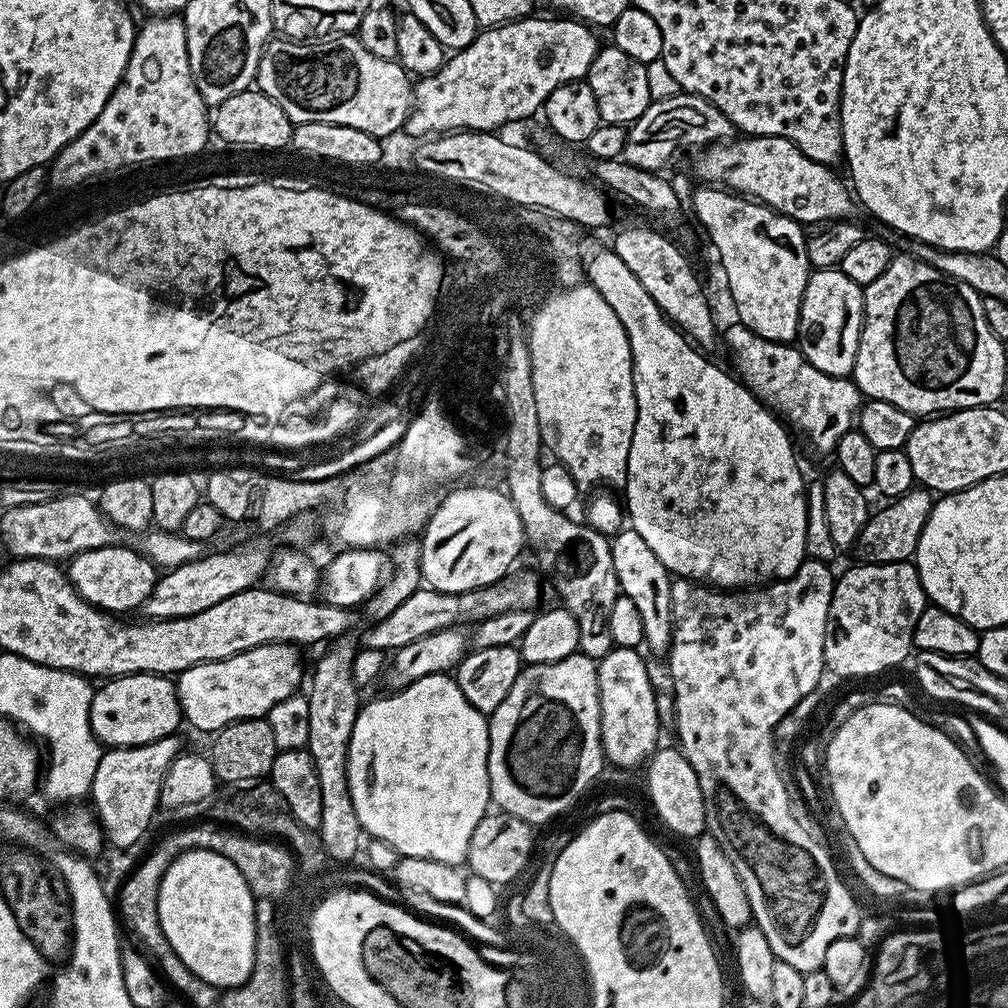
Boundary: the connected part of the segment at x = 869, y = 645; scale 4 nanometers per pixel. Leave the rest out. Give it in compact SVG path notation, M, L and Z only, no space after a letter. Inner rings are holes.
M903 560L897 564L865 564L857 563L857 568L848 568L844 573L836 576L836 586L832 601L830 602L830 639L824 647L824 666L829 673L832 672L836 676L876 676L879 672L884 672L887 668L892 668L895 664L900 664L908 655L911 657L914 652L912 638L914 636L914 626L918 622L918 614L922 614L922 610L929 607L930 601L928 595L922 590L922 582L918 578L918 570L915 563Z

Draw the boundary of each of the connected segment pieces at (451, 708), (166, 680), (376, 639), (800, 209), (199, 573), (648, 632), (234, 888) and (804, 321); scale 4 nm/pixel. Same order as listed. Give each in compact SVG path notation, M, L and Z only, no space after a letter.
M448 674L418 678L418 682L399 690L389 691L387 694L389 696L380 696L377 700L370 701L369 704L367 701L361 707L356 715L354 734L350 738L348 747L350 798L354 802L354 810L361 829L371 839L389 844L400 856L413 856L443 864L463 865L468 859L468 847L470 838L474 834L474 826L478 826L478 822L482 822L482 818L488 815L492 804L490 778L488 777L488 716L474 706L470 706L470 702L466 702L466 694L462 694L455 679Z
M135 672L129 676L105 679L93 694L90 703L90 726L101 744L108 748L133 748L158 738L175 736L181 730L182 717L175 679L153 672Z
M510 570L503 578L465 592L436 592L427 586L417 588L394 614L371 623L364 634L364 644L372 652L391 654L402 646L410 646L426 634L457 626L474 626L494 614L506 614L506 610L526 610L532 612L540 600L540 576L536 572L516 572Z
M750 136L747 138L729 139L727 142L710 144L699 153L700 156L692 164L692 172L708 186L719 186L729 189L741 196L749 197L767 208L773 208L783 216L797 220L801 226L823 226L833 220L851 217L854 196L849 185L835 176L833 169L826 164L814 162L794 142L777 136Z
M240 544L237 548L228 548L225 552L203 554L194 561L188 561L177 568L169 568L157 579L150 598L142 609L145 617L153 620L186 618L190 614L202 614L242 590L255 588L265 579L270 568L270 554L264 544Z
M625 526L611 537L612 558L615 573L620 583L621 593L634 602L639 617L642 618L644 631L643 647L649 648L660 658L667 657L672 645L672 582L673 577L658 562L658 554L646 546L642 534L638 534L630 526Z
M190 850L174 858L162 878L158 890L158 922L174 954L178 954L178 958L182 958L186 967L202 978L202 982L221 990L239 988L250 978L254 966L257 903L246 878L228 858L214 850Z
M818 268L809 275L800 307L798 347L800 355L822 374L851 377L864 325L864 290L835 268Z

